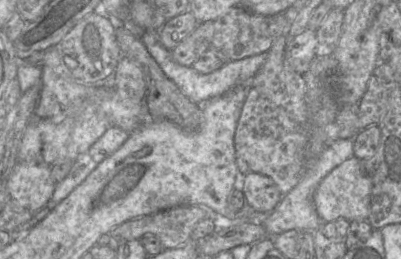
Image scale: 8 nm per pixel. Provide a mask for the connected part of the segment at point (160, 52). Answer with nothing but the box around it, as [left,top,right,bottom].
[141,29,268,104]

